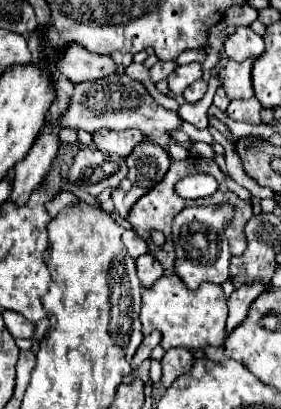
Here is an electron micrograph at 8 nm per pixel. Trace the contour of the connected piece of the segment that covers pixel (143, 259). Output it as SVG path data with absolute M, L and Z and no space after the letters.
M151 253L137 257L137 275L141 279L141 285L151 287L159 277L165 275L165 269L159 261L155 261L155 257Z

